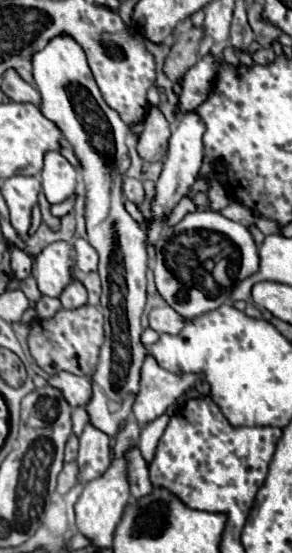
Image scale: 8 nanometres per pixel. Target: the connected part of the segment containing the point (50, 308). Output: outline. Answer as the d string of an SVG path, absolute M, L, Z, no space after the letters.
M42 297L38 303L36 303L36 313L40 319L50 319L54 317L58 311L60 311L60 301L54 299L54 297Z

